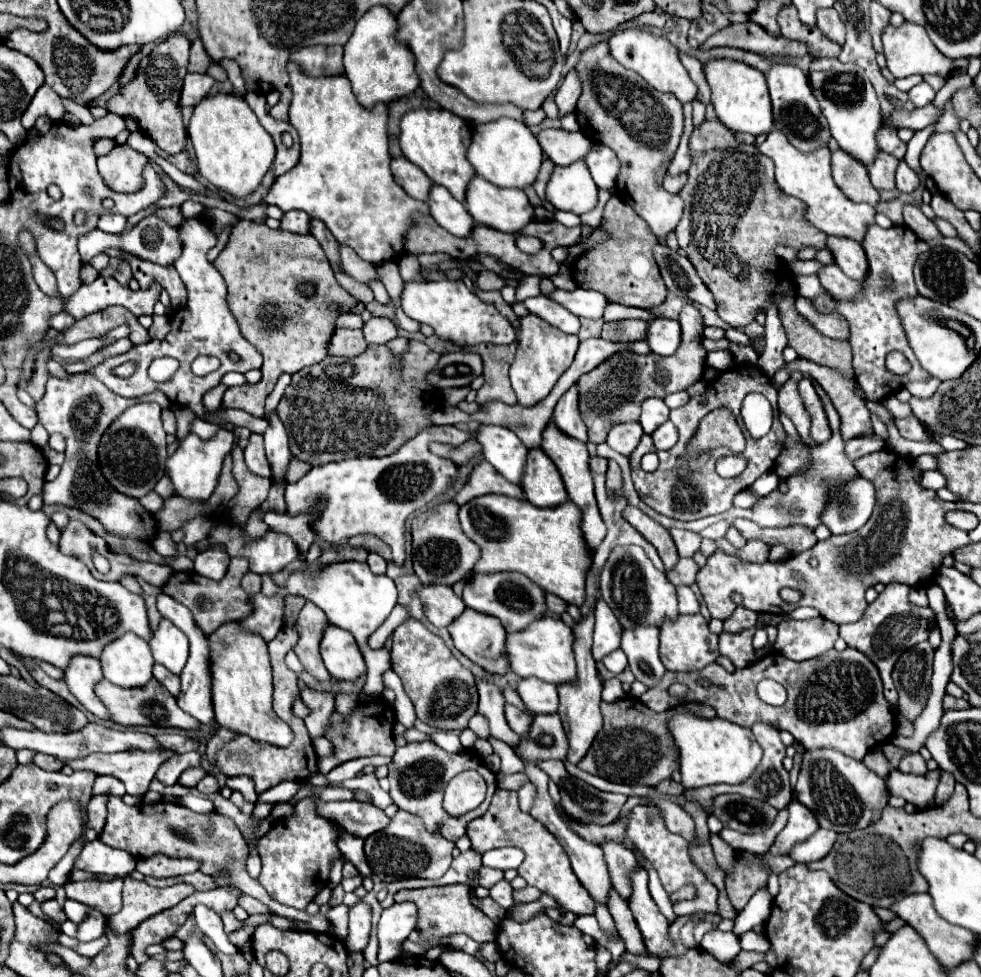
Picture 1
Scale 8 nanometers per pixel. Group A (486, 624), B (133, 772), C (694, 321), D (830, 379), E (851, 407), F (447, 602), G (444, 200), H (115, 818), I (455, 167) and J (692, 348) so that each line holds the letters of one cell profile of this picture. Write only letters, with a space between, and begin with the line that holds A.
A
B
C J
D E
F
G
H
I

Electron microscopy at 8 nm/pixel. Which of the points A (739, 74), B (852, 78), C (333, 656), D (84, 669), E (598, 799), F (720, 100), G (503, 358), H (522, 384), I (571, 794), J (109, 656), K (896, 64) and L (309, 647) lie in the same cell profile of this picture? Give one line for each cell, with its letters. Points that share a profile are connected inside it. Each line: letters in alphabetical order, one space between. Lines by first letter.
A F
B
C
D
E I
G
H
J
K
L

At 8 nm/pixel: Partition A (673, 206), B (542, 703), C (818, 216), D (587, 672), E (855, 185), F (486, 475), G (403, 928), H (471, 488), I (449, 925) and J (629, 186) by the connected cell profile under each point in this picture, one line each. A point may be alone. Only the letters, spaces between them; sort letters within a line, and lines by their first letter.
A J
B
C
D
E
F H
G
I

